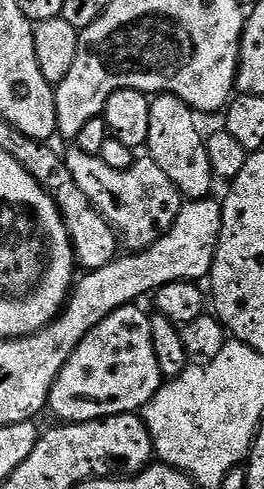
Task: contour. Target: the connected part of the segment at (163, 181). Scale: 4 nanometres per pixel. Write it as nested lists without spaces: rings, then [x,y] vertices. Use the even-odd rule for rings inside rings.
[[[77,145],[71,146],[71,151],[65,152],[64,158],[68,173],[72,173],[76,185],[80,185],[91,205],[113,227],[121,246],[127,252],[148,249],[153,243],[160,241],[160,237],[164,237],[168,229],[172,229],[182,208],[184,196],[176,189],[176,185],[172,185],[172,181],[168,181],[164,169],[160,169],[160,165],[156,165],[148,157],[139,158],[133,167],[123,171],[112,169],[112,165],[105,163],[101,155],[84,153],[84,149]]]

